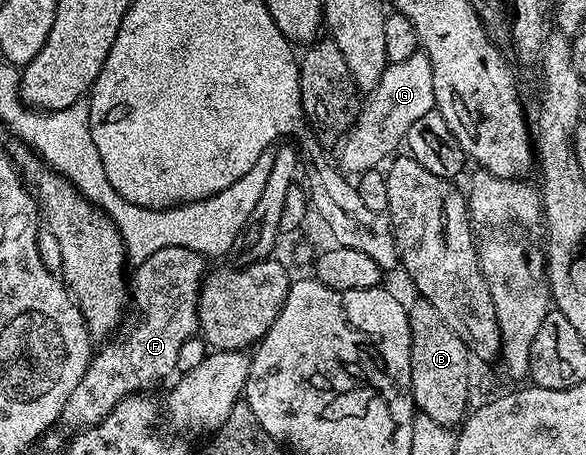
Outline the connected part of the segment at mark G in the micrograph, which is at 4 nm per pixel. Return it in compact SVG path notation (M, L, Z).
M418 51L402 63L389 64L376 90L363 102L355 125L339 142L339 168L345 174L359 175L383 166L405 144L411 125L435 108L434 75L427 53Z

